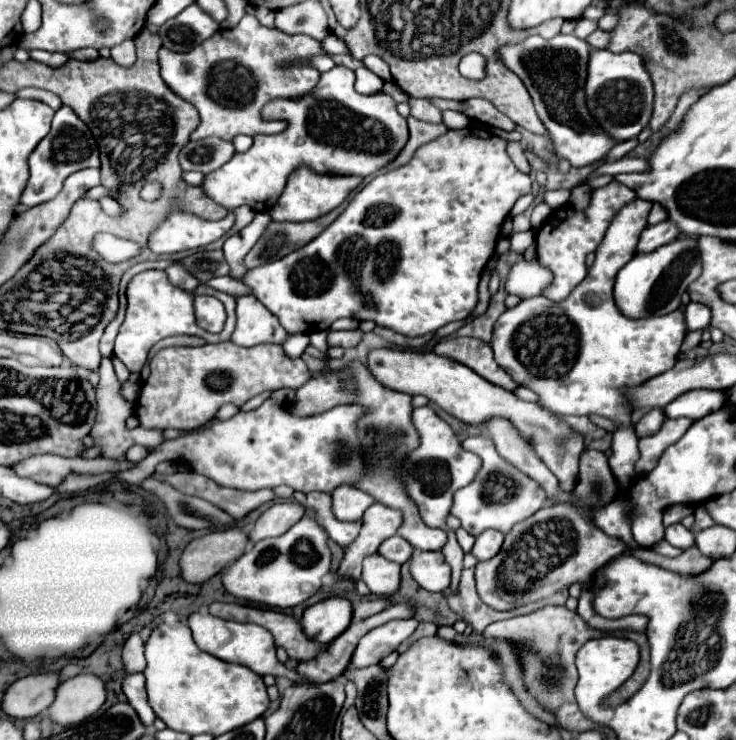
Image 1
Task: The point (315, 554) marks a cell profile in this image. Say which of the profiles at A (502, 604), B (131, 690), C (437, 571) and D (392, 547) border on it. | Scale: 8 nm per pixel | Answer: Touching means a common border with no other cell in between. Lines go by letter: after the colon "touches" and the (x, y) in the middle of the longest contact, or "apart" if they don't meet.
A: apart
B: apart
C: apart
D: apart

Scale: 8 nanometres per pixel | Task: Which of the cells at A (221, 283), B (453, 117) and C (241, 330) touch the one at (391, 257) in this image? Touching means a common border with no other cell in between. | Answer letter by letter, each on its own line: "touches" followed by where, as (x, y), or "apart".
A: touches (245, 286)
B: touches (460, 128)
C: touches (270, 311)

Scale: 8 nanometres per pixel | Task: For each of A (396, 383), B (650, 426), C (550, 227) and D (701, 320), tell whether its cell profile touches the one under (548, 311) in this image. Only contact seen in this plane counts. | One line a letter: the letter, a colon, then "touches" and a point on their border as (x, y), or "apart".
A: touches (548, 409)
B: touches (635, 433)
C: touches (611, 221)
D: touches (684, 320)

